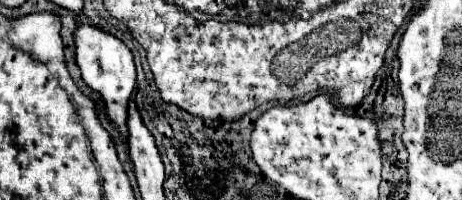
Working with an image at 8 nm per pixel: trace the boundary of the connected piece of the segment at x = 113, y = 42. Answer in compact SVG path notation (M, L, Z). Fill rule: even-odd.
M86 18L78 22L78 28L74 32L74 44L76 44L76 64L82 72L84 82L104 98L110 120L116 122L118 130L126 138L128 136L126 110L128 110L130 94L136 86L136 68L134 68L134 60L132 60L132 52L128 50L128 46L122 40L118 40L116 36L90 24Z

